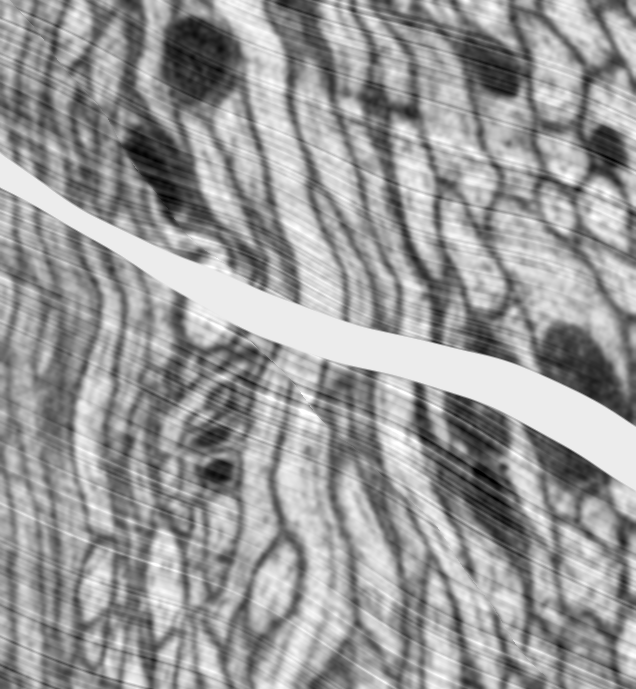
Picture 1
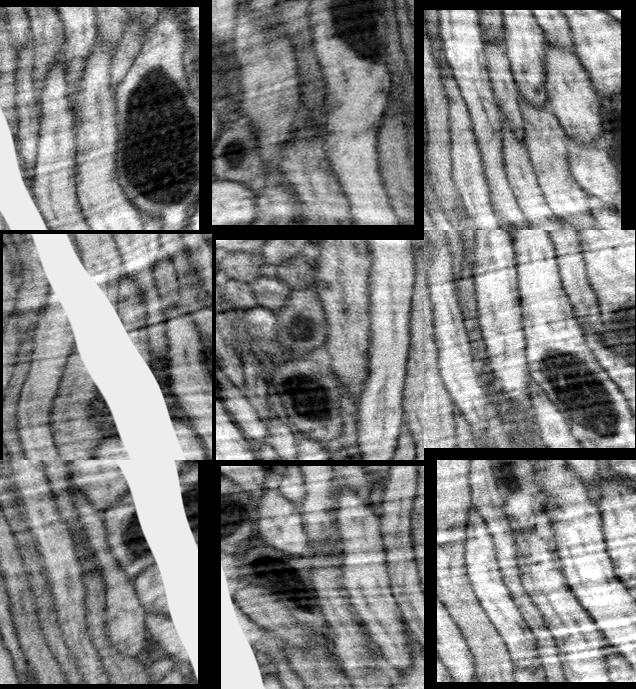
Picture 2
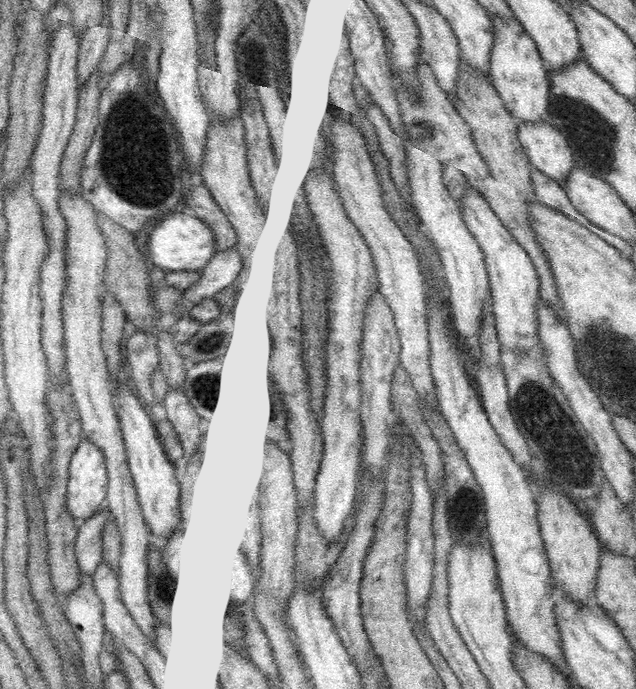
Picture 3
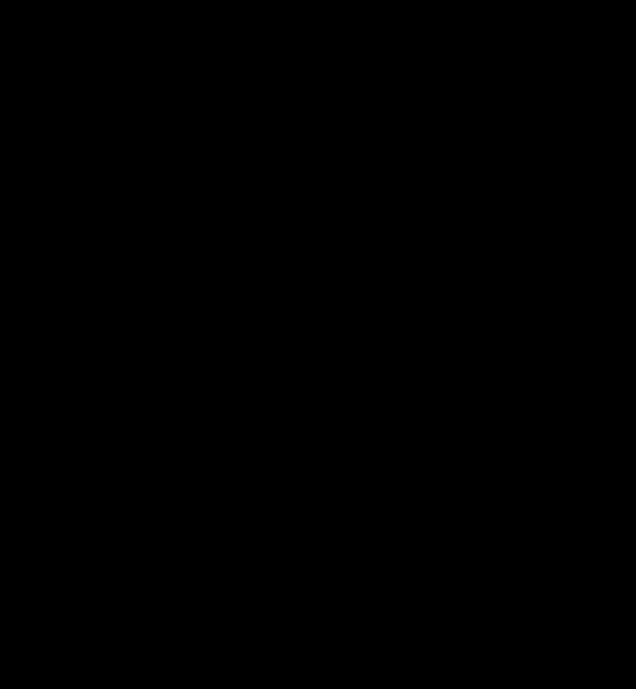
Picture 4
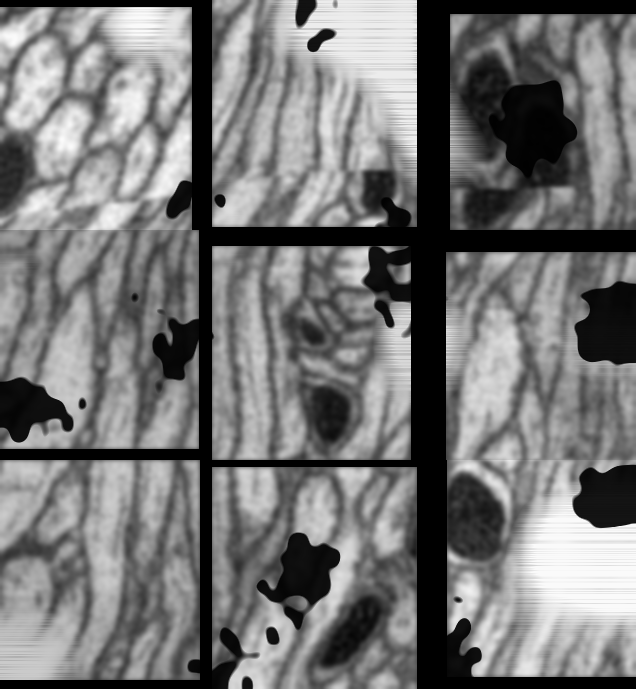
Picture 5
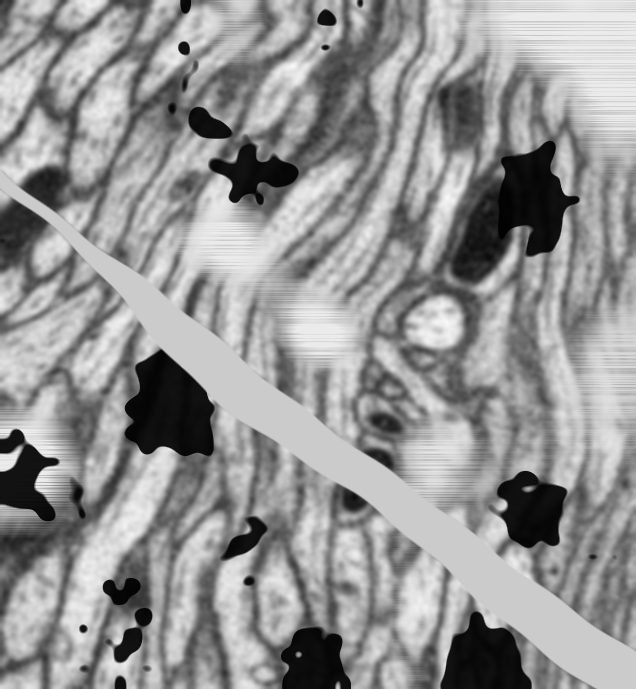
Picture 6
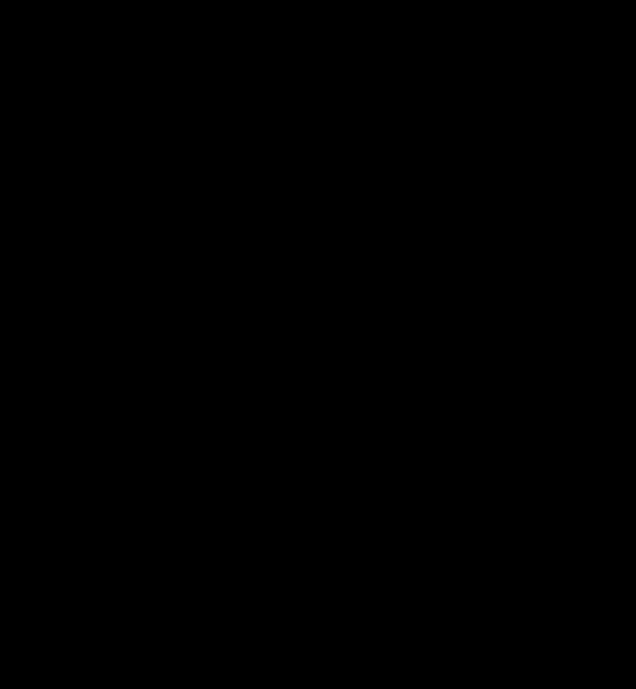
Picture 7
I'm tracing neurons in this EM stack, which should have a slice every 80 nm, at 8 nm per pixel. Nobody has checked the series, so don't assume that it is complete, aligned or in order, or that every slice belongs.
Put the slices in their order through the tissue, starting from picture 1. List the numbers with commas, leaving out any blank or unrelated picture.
1, 6, 3, 2, 5

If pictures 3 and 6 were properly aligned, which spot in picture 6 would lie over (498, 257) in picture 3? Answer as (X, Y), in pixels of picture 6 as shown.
(111, 347)

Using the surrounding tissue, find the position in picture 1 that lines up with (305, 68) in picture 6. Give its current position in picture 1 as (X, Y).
(377, 45)

